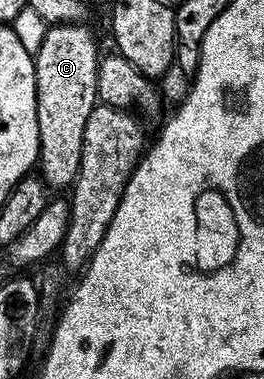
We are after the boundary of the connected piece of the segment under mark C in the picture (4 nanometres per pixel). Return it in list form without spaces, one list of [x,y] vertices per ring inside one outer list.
[[[56,23],[45,28],[42,47],[34,54],[36,62],[36,114],[38,115],[38,139],[40,155],[38,173],[49,190],[67,190],[78,175],[82,163],[82,134],[86,131],[86,119],[98,103],[98,67],[101,50],[96,50],[96,37],[84,23]]]

